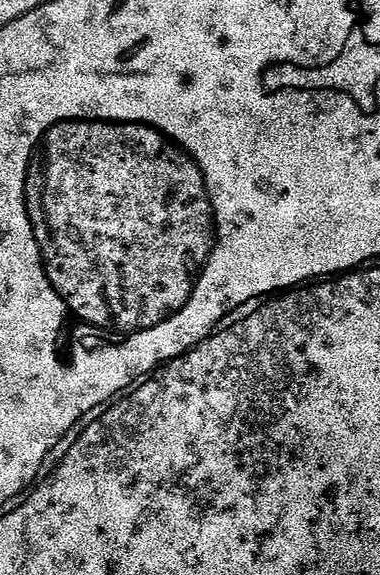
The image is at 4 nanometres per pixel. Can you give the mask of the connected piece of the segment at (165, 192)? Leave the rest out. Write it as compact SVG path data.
M78 114L78 118L58 118L58 122L42 126L42 130L34 134L34 146L30 146L26 170L22 170L22 214L26 214L26 226L30 226L34 250L38 250L38 270L42 270L46 286L50 286L50 294L62 302L62 334L66 334L70 346L74 346L74 334L78 334L78 330L90 330L94 338L102 338L102 342L110 342L110 346L126 346L130 338L154 334L154 330L170 326L174 318L182 318L182 314L190 310L190 302L194 302L194 294L198 294L198 286L202 286L214 254L218 254L218 242L222 242L222 222L218 222L214 190L210 190L210 178L206 178L206 170L202 170L198 154L194 154L186 142L178 142L174 134L166 134L162 126L142 122L142 118L90 118L90 114Z

